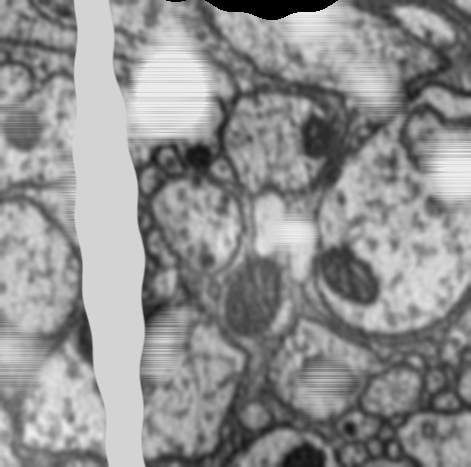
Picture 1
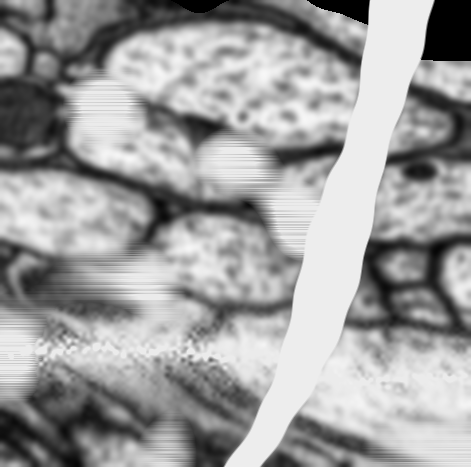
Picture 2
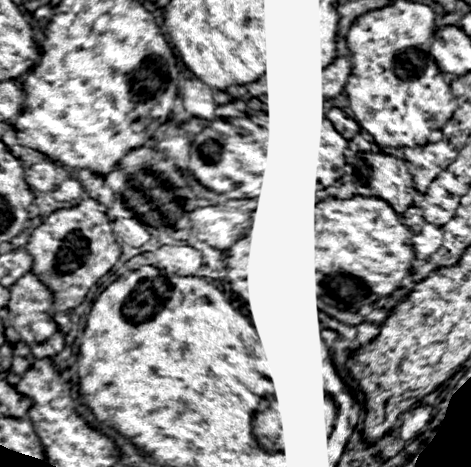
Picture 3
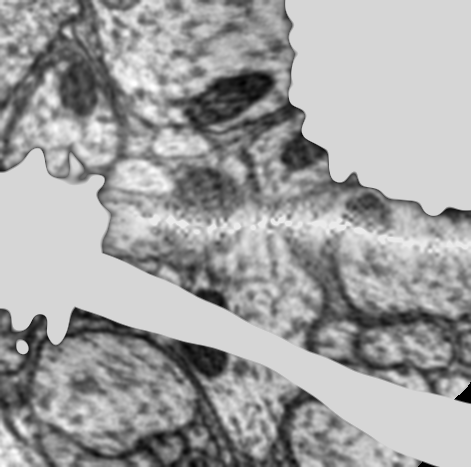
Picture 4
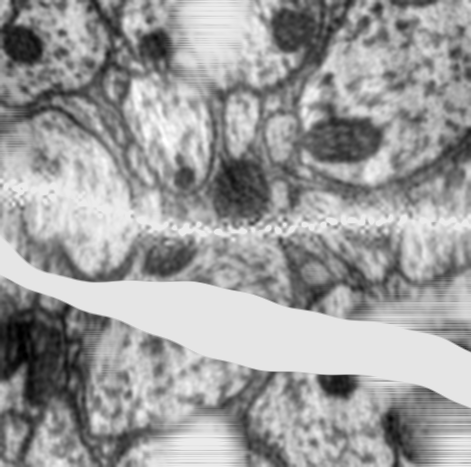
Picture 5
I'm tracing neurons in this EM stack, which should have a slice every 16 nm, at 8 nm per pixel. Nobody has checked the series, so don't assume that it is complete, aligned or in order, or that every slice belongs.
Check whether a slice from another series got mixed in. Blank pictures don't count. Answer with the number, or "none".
2

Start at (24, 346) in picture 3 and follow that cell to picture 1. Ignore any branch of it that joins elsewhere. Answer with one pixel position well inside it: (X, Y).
(435, 382)

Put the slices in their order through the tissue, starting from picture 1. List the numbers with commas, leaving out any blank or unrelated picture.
1, 4, 5, 3

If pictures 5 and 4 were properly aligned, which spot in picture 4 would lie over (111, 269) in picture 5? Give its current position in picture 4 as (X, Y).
(196, 402)

